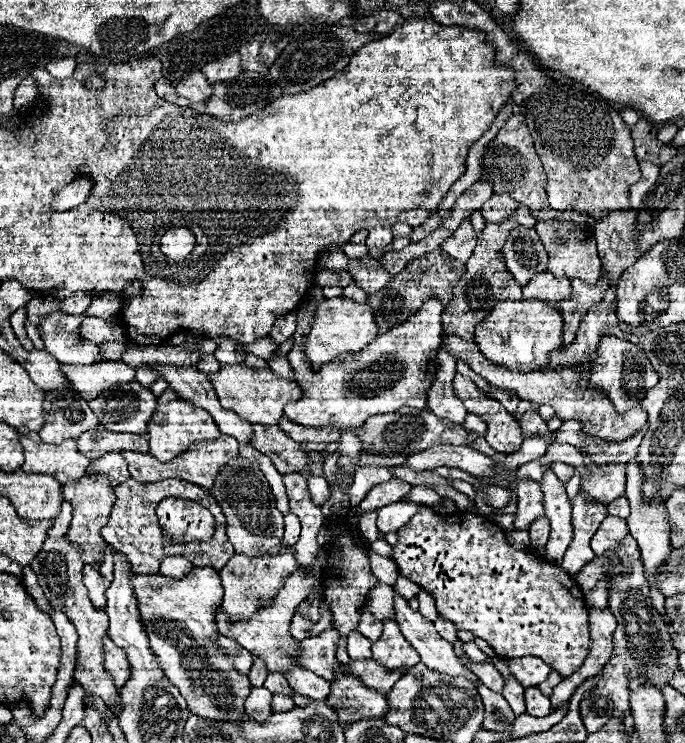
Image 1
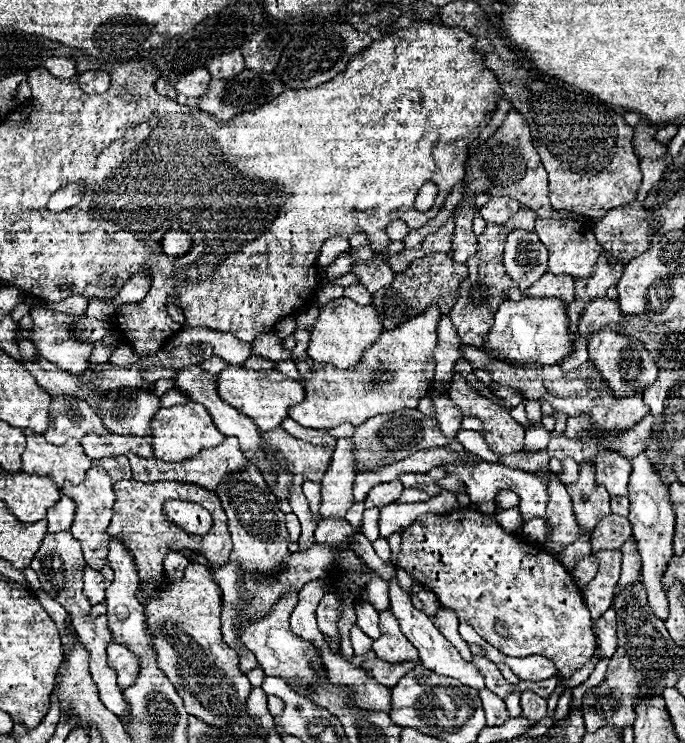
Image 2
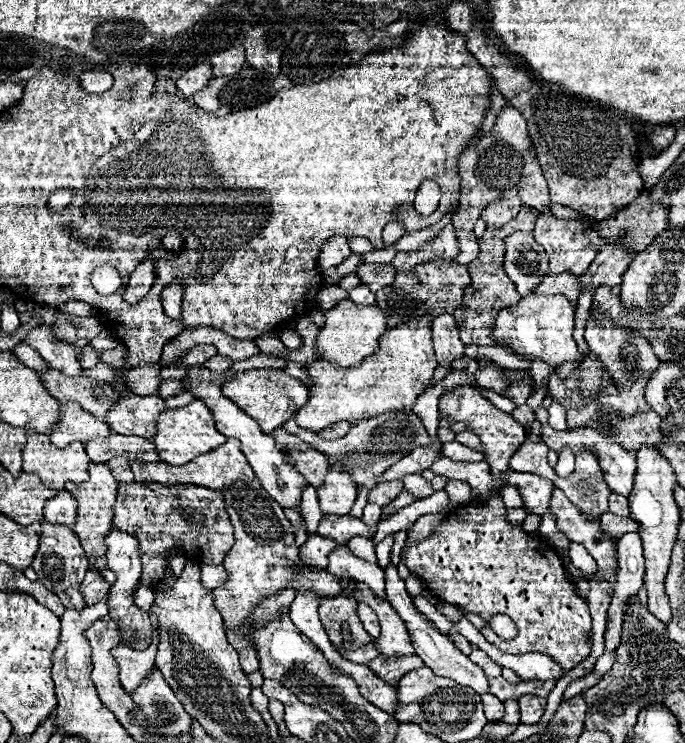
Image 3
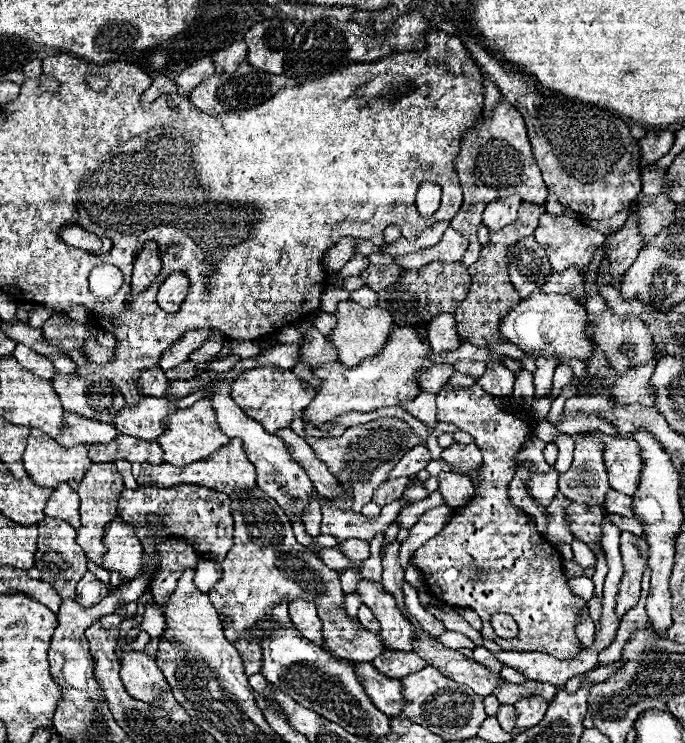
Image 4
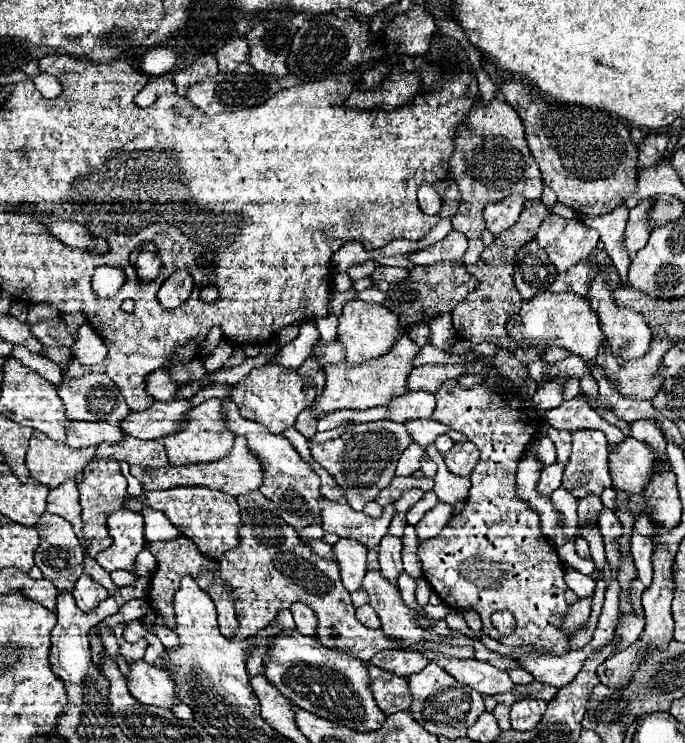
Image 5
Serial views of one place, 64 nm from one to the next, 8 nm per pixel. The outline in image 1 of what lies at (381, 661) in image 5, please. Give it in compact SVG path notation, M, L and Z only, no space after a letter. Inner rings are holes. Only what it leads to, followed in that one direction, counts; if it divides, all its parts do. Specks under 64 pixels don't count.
M364 660L364 662L348 662L346 670L354 676L358 676L368 688L386 694L392 690L392 686L396 684L396 680L402 676L398 672L388 672L384 668L380 668L380 664L372 662L372 660Z

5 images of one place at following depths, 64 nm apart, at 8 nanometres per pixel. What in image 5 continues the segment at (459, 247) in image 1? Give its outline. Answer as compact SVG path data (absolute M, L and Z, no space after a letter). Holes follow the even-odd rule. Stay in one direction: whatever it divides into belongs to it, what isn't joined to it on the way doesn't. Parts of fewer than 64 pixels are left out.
M496 98L490 102L490 106L484 106L482 100L478 100L476 108L468 114L466 122L458 128L456 150L450 158L450 174L462 194L460 208L452 218L452 230L462 232L468 238L468 250L464 254L466 266L474 264L484 250L484 244L480 238L484 230L482 210L490 202L500 202L508 194L520 194L526 200L542 198L540 170L528 150L522 120L510 104Z

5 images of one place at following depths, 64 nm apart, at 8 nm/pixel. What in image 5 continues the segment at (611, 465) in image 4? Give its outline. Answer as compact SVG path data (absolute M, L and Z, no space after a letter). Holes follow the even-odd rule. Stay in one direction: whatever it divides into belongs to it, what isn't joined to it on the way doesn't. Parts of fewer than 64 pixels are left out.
M632 436L624 438L624 442L620 442L616 448L610 448L608 452L612 488L626 494L640 494L650 482L654 464L656 458L644 442Z

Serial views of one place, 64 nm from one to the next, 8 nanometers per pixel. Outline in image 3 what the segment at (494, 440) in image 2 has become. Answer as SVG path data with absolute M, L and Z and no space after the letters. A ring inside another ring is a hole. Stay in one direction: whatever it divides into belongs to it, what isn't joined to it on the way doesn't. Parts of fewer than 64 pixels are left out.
M454 386L440 398L440 418L450 418L454 422L470 422L470 432L480 436L486 452L486 462L492 466L492 474L496 480L504 480L510 472L508 460L510 456L524 444L526 428L516 422L510 414L498 410L490 400L482 398L482 394L474 386Z

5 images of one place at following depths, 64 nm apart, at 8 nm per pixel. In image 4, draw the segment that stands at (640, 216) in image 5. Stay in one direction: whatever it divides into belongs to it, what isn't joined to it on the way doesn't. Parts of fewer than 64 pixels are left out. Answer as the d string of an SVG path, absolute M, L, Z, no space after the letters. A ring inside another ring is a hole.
M628 218L624 228L612 234L604 244L604 256L608 258L608 276L610 282L620 282L626 270L638 256L638 250L644 246L642 236L638 234L638 224L634 218Z

